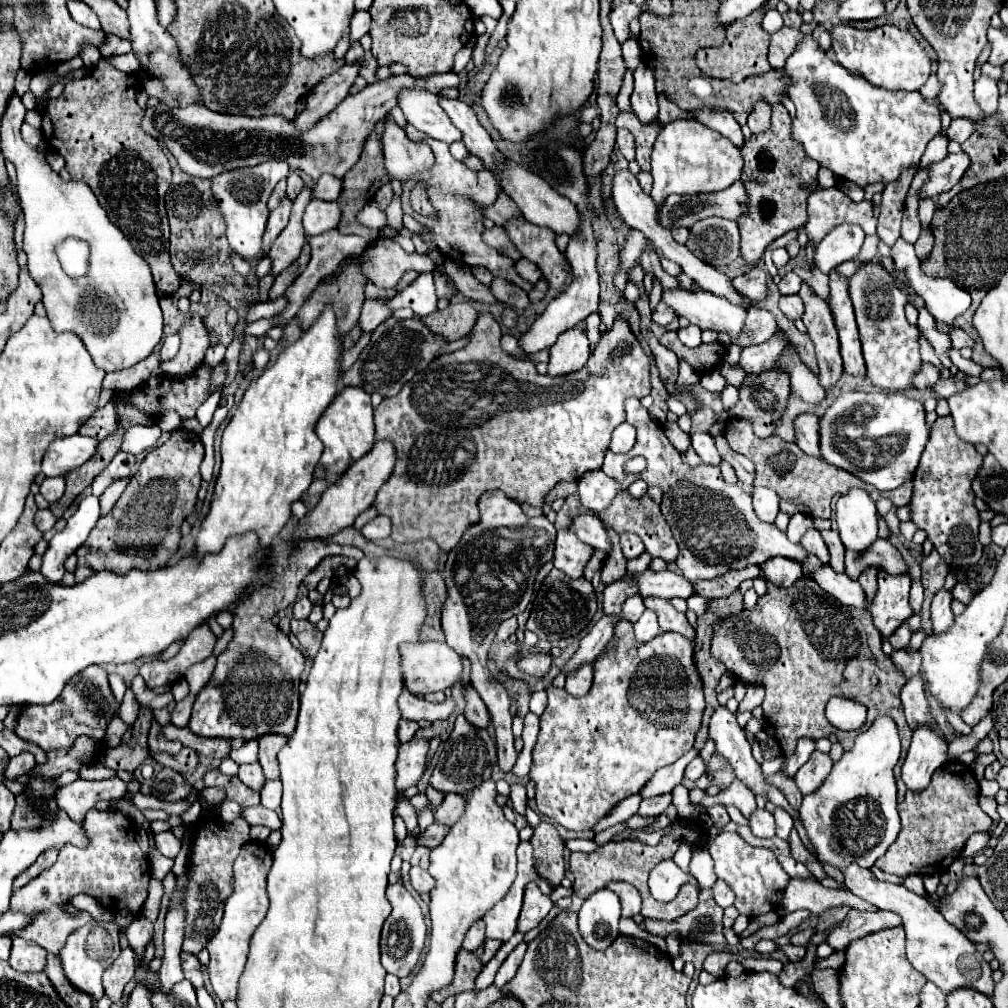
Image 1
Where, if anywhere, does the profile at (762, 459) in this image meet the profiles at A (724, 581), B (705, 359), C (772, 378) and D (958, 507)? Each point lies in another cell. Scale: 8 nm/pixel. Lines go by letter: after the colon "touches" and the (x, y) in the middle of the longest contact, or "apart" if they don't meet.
A: apart
B: apart
C: touches (751, 426)
D: touches (912, 491)

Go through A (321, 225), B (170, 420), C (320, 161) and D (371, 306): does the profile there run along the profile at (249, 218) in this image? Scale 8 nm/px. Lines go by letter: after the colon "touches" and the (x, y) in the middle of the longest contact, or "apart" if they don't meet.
A: apart
B: apart
C: touches (255, 165)
D: apart

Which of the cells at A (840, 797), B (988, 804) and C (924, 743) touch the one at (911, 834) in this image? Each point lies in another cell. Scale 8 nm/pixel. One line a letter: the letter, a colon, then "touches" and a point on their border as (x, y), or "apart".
A: touches (897, 834)
B: touches (983, 810)
C: touches (929, 782)

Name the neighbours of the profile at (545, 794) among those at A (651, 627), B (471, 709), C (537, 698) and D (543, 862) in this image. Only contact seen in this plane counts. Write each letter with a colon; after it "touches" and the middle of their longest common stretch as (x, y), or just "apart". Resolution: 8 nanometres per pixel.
A: touches (651, 639)
B: apart
C: touches (547, 702)
D: touches (550, 821)

